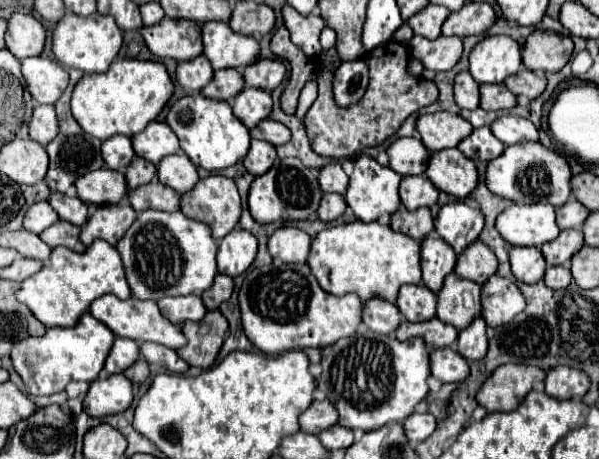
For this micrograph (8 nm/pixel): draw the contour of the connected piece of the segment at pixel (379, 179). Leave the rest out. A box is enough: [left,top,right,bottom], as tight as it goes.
[346,153,402,223]

